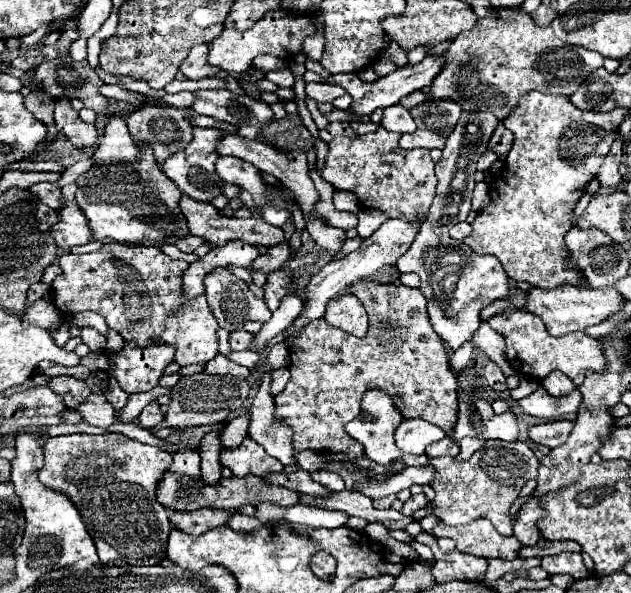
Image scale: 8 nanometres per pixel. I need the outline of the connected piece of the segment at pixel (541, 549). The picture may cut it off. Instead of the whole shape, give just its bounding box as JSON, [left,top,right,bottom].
[518,540,580,558]

